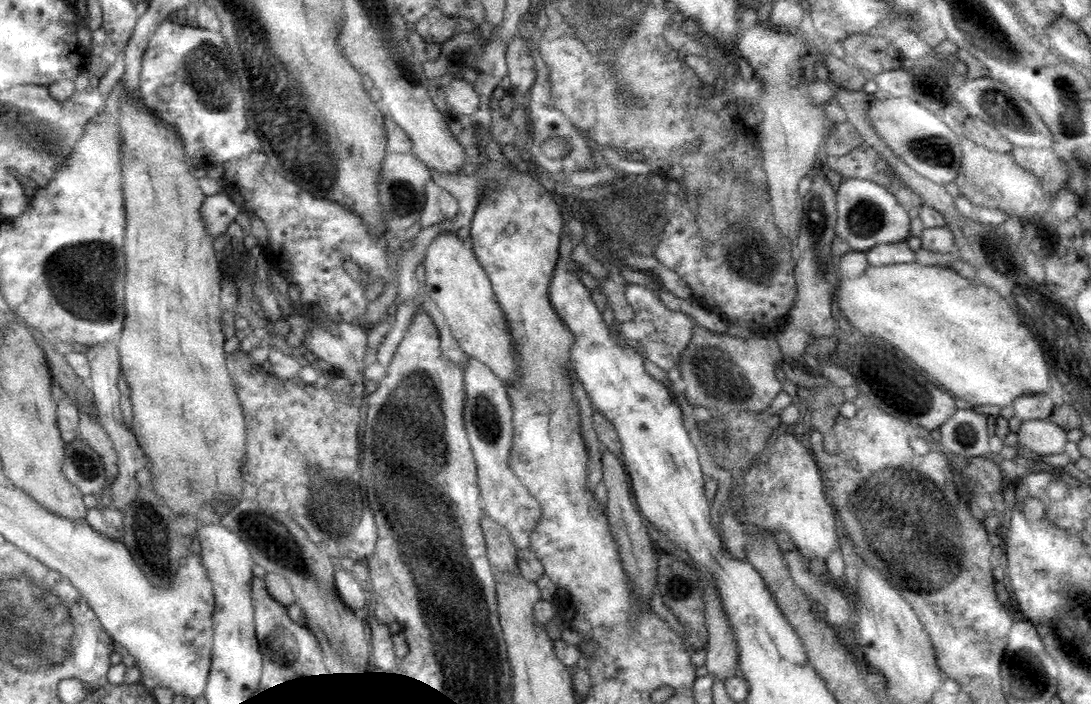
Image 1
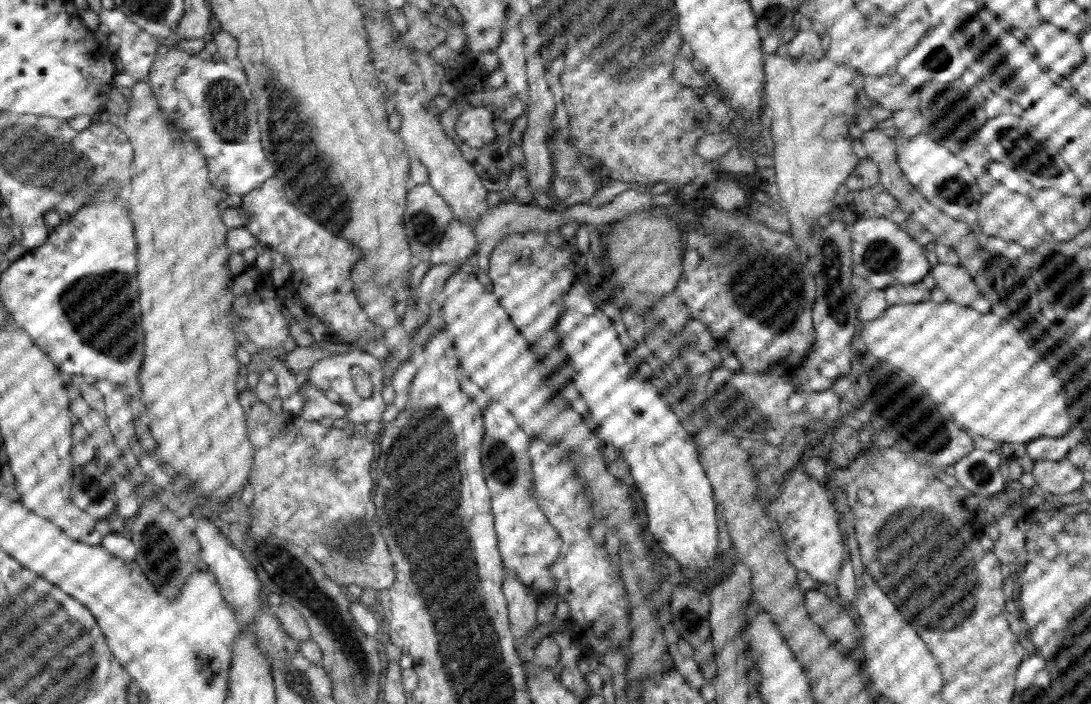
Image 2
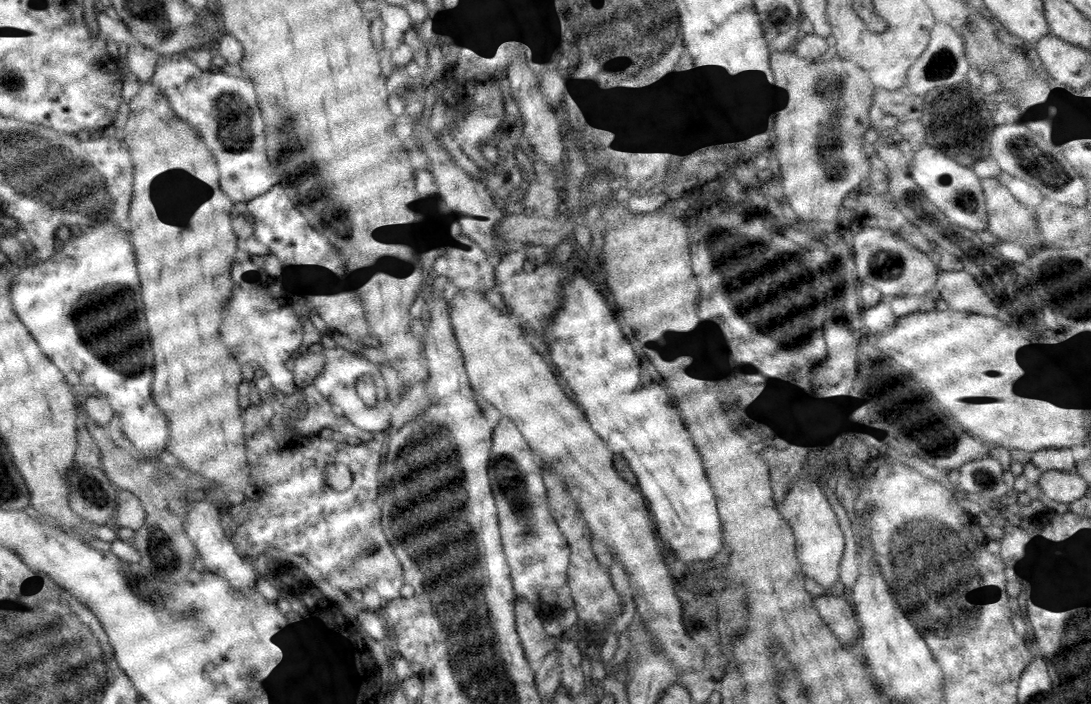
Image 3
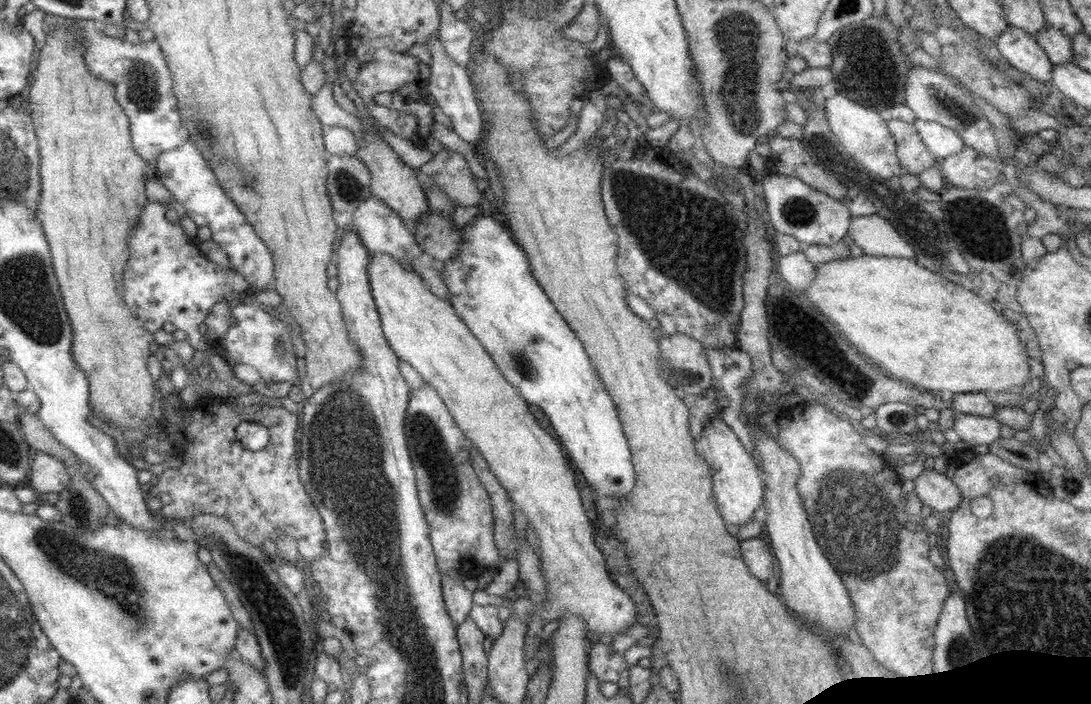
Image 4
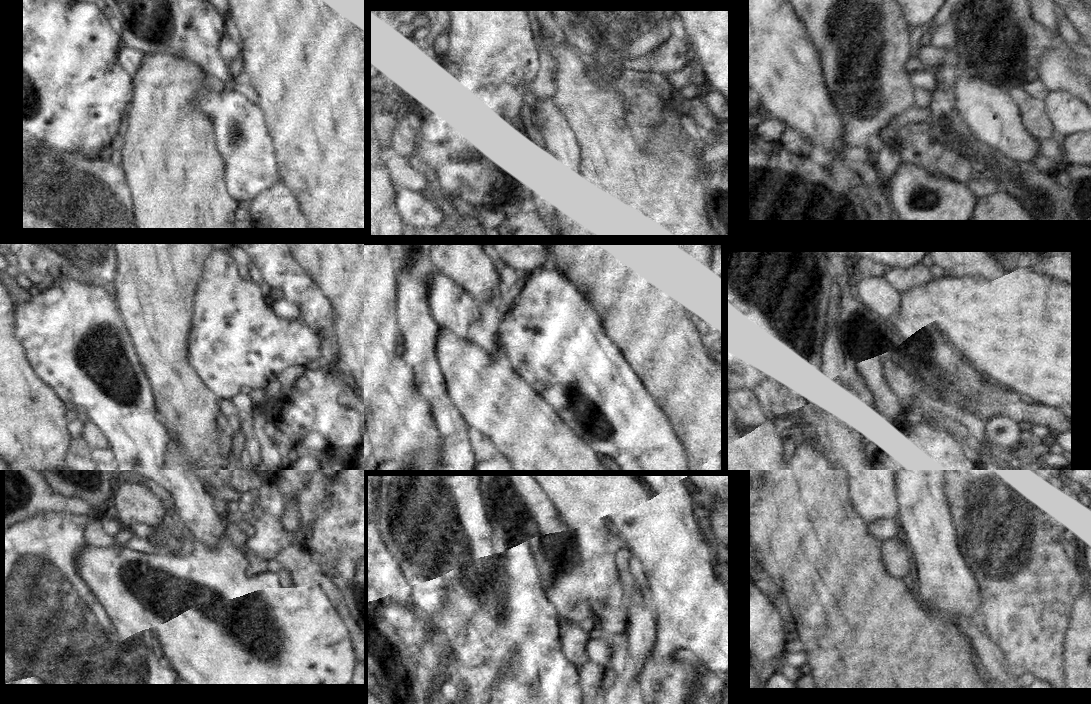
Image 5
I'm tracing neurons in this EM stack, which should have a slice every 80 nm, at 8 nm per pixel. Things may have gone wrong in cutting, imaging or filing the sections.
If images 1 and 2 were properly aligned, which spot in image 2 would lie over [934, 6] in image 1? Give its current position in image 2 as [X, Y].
[951, 42]

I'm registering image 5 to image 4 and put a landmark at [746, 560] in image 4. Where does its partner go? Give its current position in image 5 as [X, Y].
[884, 565]

